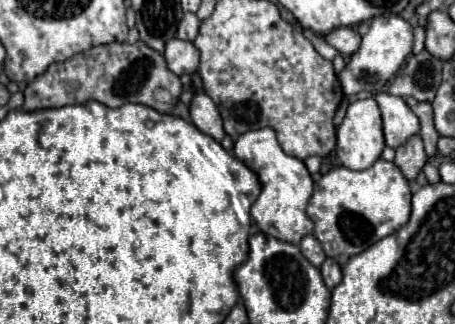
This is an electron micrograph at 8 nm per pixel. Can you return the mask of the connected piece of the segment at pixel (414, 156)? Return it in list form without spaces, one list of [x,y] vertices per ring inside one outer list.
[[[420,134],[410,136],[402,146],[396,148],[396,158],[394,158],[396,166],[404,172],[404,176],[414,182],[414,178],[418,176],[418,172],[424,168],[424,164],[428,162],[428,156],[424,152],[424,142],[420,138]]]

